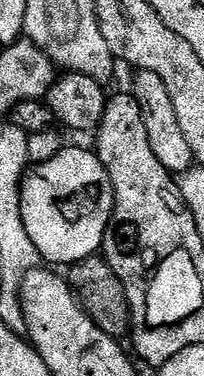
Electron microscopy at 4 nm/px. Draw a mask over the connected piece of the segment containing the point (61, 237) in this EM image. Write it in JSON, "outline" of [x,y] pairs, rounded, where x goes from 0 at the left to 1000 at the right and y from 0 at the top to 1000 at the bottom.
{"outline":[[[324,391],[265,423],[157,439],[118,465],[98,516],[127,625],[240,707],[348,710],[495,670],[529,596],[559,585],[559,516],[529,460],[446,394]]]}

